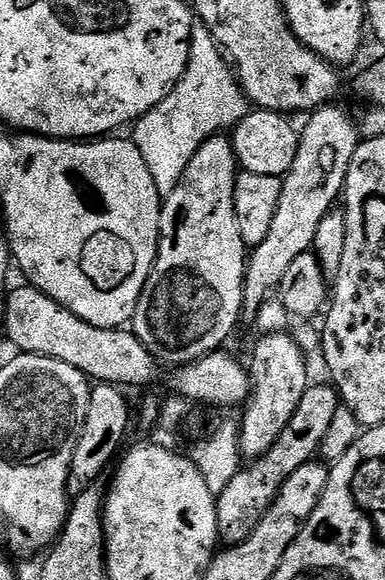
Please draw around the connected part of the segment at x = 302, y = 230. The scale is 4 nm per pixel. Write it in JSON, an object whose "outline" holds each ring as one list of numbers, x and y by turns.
{"outline":[[323,106,309,113,306,125,301,125,298,137,296,162,292,162,290,171,282,177,280,206,276,206,276,218,272,218,272,230,268,238,260,242,249,253,246,262,246,281,242,310,247,317,254,318,270,292,279,287,288,274,288,266,300,258,300,254,311,251,316,238,316,229,324,222,324,214,339,203,343,195,348,166,352,154,356,154,360,143,360,133,355,117,350,117,342,108]]}

